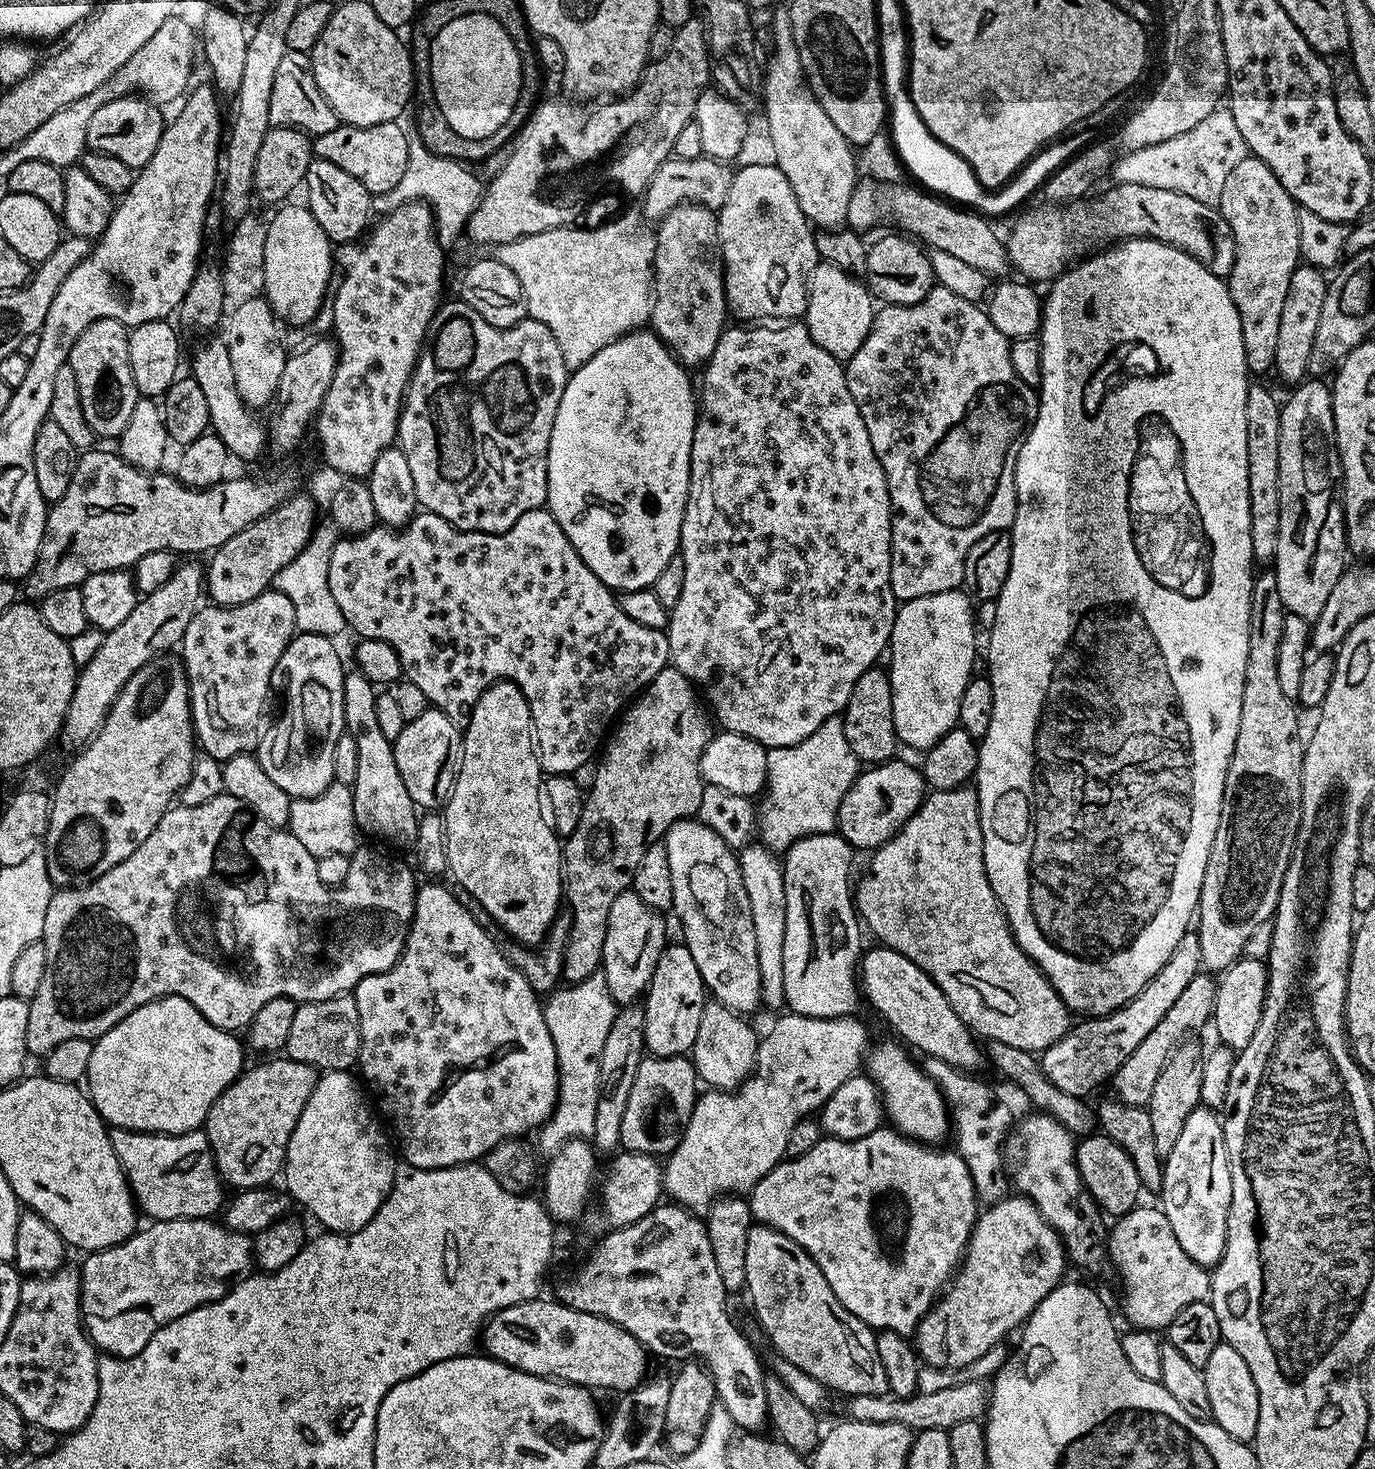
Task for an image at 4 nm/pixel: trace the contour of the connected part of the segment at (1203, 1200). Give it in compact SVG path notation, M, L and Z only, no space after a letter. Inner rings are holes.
M1201 1106L1192 1111L1190 1118L1186 1118L1186 1126L1178 1137L1174 1150L1170 1150L1164 1160L1164 1184L1158 1192L1159 1195L1164 1195L1162 1211L1170 1222L1170 1230L1174 1230L1174 1238L1178 1238L1178 1246L1182 1246L1182 1250L1186 1250L1186 1254L1190 1254L1190 1258L1194 1258L1194 1262L1198 1262L1203 1268L1215 1268L1220 1263L1226 1246L1226 1222L1232 1201L1232 1175L1224 1141L1224 1125L1213 1109Z

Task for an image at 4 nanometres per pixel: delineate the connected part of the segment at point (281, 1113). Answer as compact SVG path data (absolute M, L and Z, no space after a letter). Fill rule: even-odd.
M287 1058L265 1060L268 1060L265 1064L256 1064L253 1068L252 1065L245 1067L238 1079L214 1102L214 1106L210 1106L210 1114L202 1125L216 1159L216 1173L232 1190L262 1188L271 1185L271 1180L281 1175L288 1139L290 1134L294 1134L294 1126L298 1126L298 1118L310 1094L314 1094L318 1079L317 1069L311 1068L306 1062Z

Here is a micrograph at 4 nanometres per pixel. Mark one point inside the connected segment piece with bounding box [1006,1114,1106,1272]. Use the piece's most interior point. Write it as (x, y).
(1040, 1154)

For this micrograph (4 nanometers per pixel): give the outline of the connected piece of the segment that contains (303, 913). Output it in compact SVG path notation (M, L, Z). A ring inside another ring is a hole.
M225 794L218 798L210 798L210 802L202 802L202 806L173 806L169 808L164 813L164 817L158 822L158 826L154 826L154 834L150 834L150 838L146 838L146 842L142 842L142 846L138 846L138 850L134 850L134 854L130 854L130 858L118 862L118 866L106 870L106 874L102 874L97 880L91 880L88 884L81 884L75 888L60 888L53 891L50 898L50 906L46 906L46 926L42 937L42 942L46 946L46 975L42 977L42 986L38 986L38 994L34 994L34 998L30 1001L30 1023L26 1025L26 1046L29 1053L33 1057L43 1058L47 1056L50 1050L54 1050L54 1046L58 1046L70 1038L95 1041L97 1036L111 1030L115 1024L122 1022L122 1018L126 1018L136 1008L149 1004L151 1000L161 1000L164 996L186 998L186 1002L193 1004L214 1026L229 1030L244 1030L247 1029L248 1024L254 1018L254 1014L258 1014L258 1010L262 1006L266 1006L266 1002L270 1002L270 998L285 996L291 1000L303 1002L305 1000L325 1000L326 998L343 996L356 989L358 982L362 982L362 978L366 978L370 974L378 974L379 972L390 970L390 966L394 966L394 962L398 962L398 958L403 954L404 943L408 940L408 928L412 925L412 915L416 905L417 873L415 871L412 873L402 861L395 860L392 856L383 856L382 853L375 852L372 848L364 848L364 846L357 847L350 857L350 870L344 884L341 887L328 887L318 876L317 857L312 856L310 850L306 850L306 846L302 846L302 842L298 842L298 838L294 838L292 832L270 826L264 820L258 820L256 815L238 798Z

